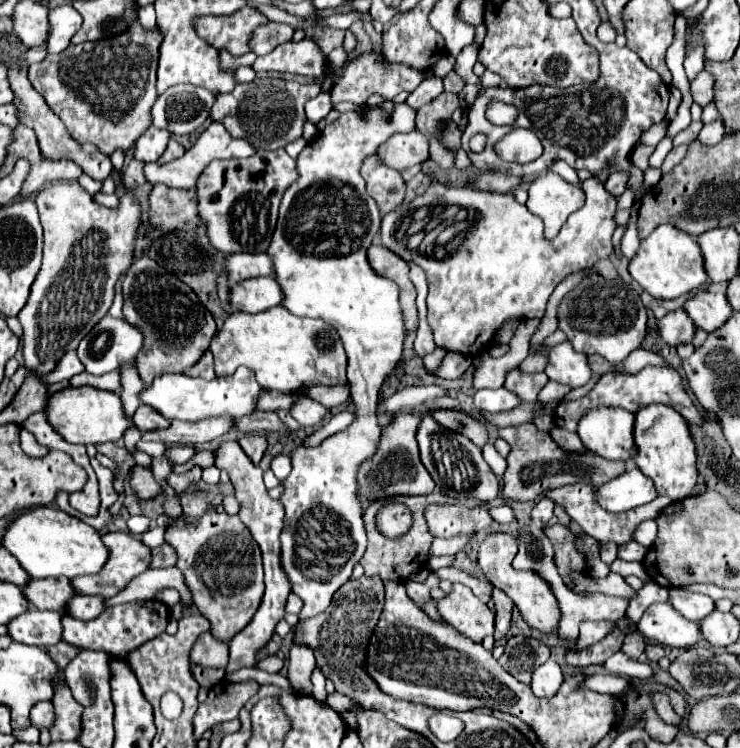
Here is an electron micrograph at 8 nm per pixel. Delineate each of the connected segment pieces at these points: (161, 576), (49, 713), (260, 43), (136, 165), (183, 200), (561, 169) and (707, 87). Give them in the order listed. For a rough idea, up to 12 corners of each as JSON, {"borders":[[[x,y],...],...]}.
{"borders":[[[178,567],[144,571],[106,603],[154,599],[176,589],[188,609],[196,607]],[[38,703],[30,719],[38,729],[54,723],[54,705]],[[282,23],[256,29],[252,51],[266,55],[290,41],[294,29]],[[136,161],[122,175],[124,187],[144,185],[144,165]],[[156,183],[148,223],[162,231],[202,225],[196,189]],[[554,161],[550,171],[570,183],[580,183],[576,171],[566,161]],[[702,71],[692,79],[692,91],[714,91],[714,77]]]}

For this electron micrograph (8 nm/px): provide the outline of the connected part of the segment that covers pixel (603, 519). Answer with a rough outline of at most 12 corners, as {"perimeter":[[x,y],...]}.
{"perimeter":[[566,485],[546,493],[594,539],[626,543],[634,529],[668,503],[612,513],[596,487]]}

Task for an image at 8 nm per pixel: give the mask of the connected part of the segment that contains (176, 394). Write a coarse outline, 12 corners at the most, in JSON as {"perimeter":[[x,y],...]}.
{"perimeter":[[248,367],[160,375],[140,401],[166,419],[240,419],[264,389]]}

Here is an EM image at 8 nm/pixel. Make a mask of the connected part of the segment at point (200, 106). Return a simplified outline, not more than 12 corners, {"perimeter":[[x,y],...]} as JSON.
{"perimeter":[[174,85],[152,107],[154,127],[188,135],[208,119],[204,87]]}

